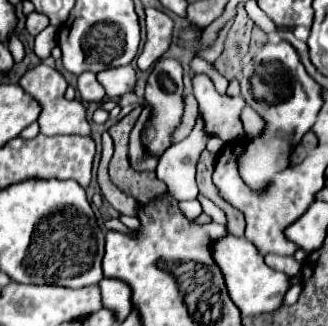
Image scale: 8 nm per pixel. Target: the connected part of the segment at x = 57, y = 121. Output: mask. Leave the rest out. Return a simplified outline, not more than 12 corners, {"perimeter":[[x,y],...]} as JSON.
{"perimeter":[[49,67],[29,69],[19,85],[39,105],[43,135],[89,137],[81,101]]}

